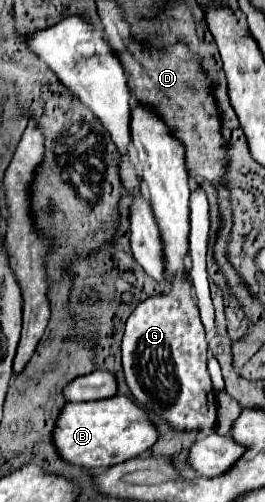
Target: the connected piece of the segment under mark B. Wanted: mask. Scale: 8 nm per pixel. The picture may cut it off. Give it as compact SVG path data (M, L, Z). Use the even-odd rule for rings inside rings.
M113 396L95 402L67 404L57 420L55 446L59 454L77 466L85 468L109 468L141 456L151 450L159 438L159 430L143 408L139 408L129 396Z

